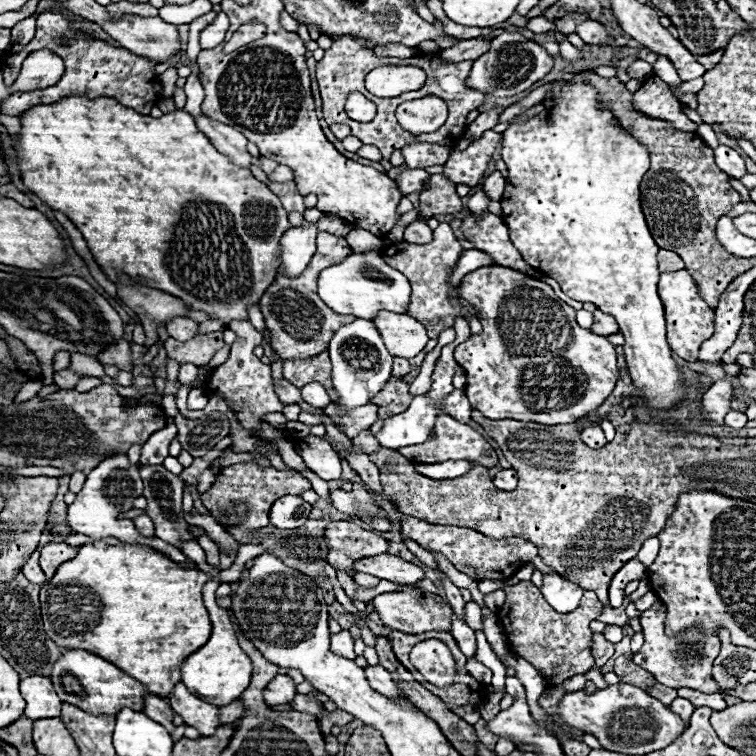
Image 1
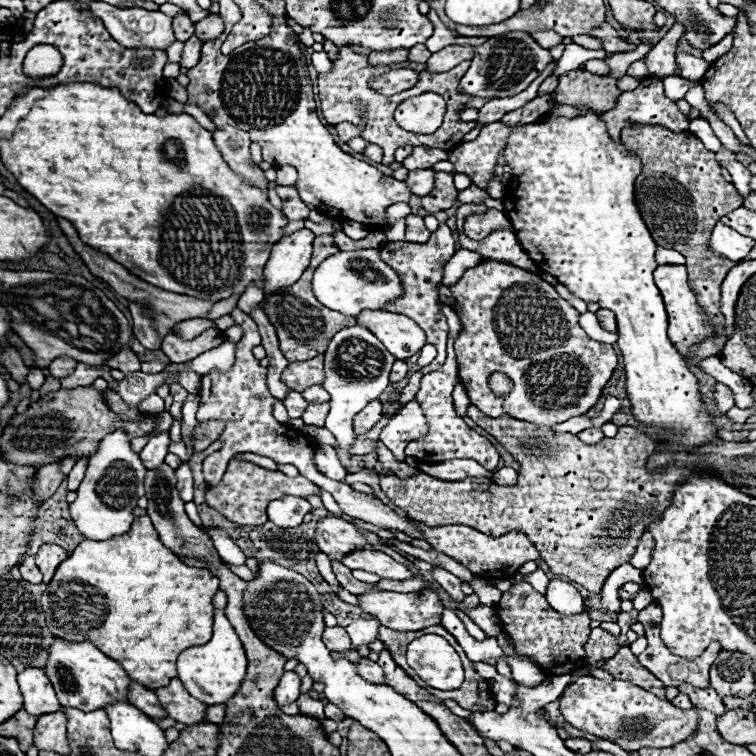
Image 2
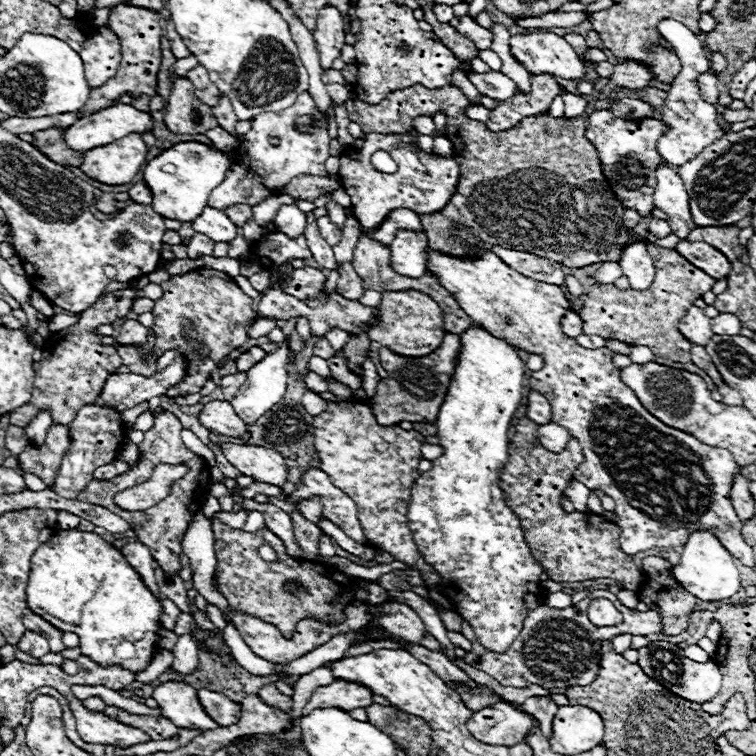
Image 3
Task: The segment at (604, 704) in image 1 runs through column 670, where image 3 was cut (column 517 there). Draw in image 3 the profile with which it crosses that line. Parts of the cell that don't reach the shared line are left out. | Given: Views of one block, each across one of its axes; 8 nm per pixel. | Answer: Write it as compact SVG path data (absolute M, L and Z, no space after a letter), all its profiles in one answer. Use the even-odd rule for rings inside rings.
M496 702L494 706L482 708L474 712L466 722L476 740L500 746L524 742L524 734L530 724L532 720L524 712L518 712L512 704L506 702Z

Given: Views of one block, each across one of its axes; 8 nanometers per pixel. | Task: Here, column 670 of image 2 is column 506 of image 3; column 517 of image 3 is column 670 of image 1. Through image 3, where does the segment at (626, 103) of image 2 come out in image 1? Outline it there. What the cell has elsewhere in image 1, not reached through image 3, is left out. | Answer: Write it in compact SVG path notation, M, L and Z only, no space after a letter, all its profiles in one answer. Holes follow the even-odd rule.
M658 76L644 80L642 88L632 96L632 108L648 118L670 122L676 130L694 132L696 124L680 108L680 100L670 92L670 86Z

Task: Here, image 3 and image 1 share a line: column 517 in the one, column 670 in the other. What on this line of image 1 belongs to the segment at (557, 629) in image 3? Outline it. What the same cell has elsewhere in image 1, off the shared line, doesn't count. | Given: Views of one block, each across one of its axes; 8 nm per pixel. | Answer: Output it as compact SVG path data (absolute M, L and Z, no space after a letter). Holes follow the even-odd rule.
M662 602L652 604L648 610L640 614L642 632L646 636L644 646L638 654L634 654L634 662L642 666L644 670L652 672L654 678L670 688L692 688L700 692L724 692L718 688L718 684L712 680L712 662L720 652L720 638L718 636L704 636L698 630L690 630L684 634L678 634L674 638L664 634L664 620L666 620L666 608Z

